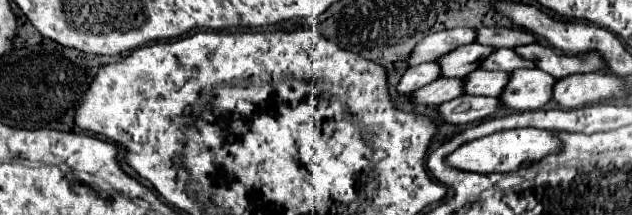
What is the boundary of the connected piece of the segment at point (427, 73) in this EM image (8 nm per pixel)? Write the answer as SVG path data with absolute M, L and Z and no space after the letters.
M421 63L421 65L417 65L417 67L409 67L409 69L403 73L403 77L401 77L401 81L397 83L395 91L397 91L399 95L409 95L409 93L413 93L415 89L427 85L429 81L435 81L437 77L439 77L439 65L437 65L437 63Z

